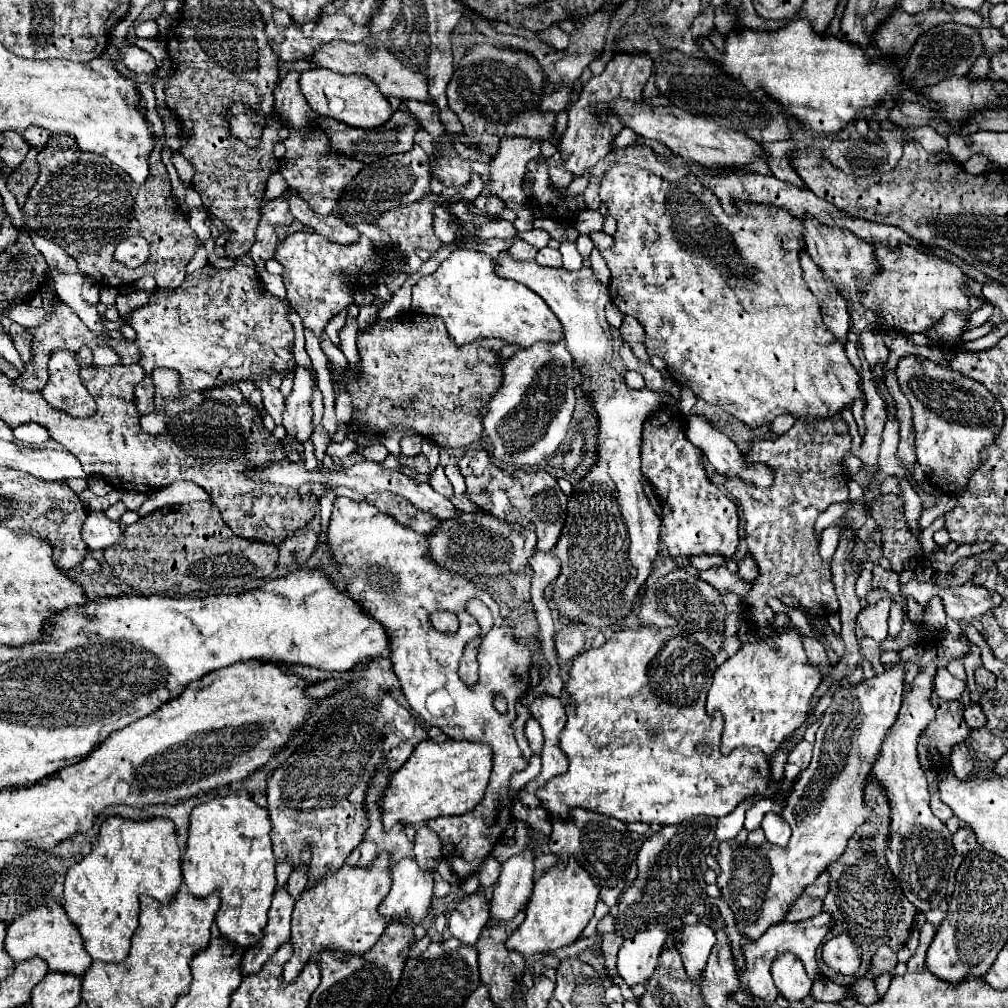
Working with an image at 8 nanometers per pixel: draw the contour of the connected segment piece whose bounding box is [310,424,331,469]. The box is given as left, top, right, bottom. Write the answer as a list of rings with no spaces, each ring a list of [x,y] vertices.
[[[322,424],[313,426],[313,432],[311,434],[311,441],[314,445],[315,455],[318,459],[318,469],[323,468],[322,459],[326,454],[326,448],[331,442],[331,437],[327,434]]]

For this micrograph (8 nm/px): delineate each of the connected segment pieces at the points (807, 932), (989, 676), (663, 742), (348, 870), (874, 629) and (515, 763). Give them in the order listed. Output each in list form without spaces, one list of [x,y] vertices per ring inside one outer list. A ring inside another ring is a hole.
[[[821,912],[809,920],[803,922],[781,922],[777,926],[771,926],[769,930],[765,930],[765,934],[761,934],[761,938],[743,938],[741,940],[741,952],[745,956],[745,970],[737,970],[739,982],[745,984],[745,988],[755,994],[757,998],[765,1000],[765,1002],[773,1002],[777,998],[777,988],[773,986],[773,978],[771,978],[771,964],[777,960],[779,954],[791,952],[797,958],[801,958],[805,962],[807,974],[817,980],[819,978],[819,968],[815,962],[815,952],[819,948],[819,944],[823,942],[825,934],[831,930],[833,920],[829,914]]]
[[[983,666],[975,670],[975,680],[977,680],[977,684],[979,684],[981,688],[985,688],[985,690],[993,690],[993,686],[997,686],[995,674],[989,672],[989,670],[985,670]]]
[[[643,626],[639,632],[635,630],[619,630],[615,634],[609,636],[609,640],[601,646],[601,648],[589,648],[585,652],[581,652],[569,670],[569,682],[567,682],[567,704],[565,704],[565,712],[567,712],[567,726],[561,734],[561,750],[565,752],[567,760],[569,760],[569,770],[561,776],[555,776],[547,782],[547,788],[539,788],[535,794],[541,802],[541,808],[547,810],[549,820],[553,816],[559,816],[561,820],[569,820],[569,810],[573,808],[585,808],[585,810],[593,810],[611,818],[617,818],[625,824],[629,822],[657,822],[657,824],[677,824],[683,822],[687,818],[705,814],[705,816],[715,816],[721,818],[725,814],[729,814],[741,800],[745,800],[751,794],[761,794],[761,796],[773,796],[779,788],[779,784],[773,784],[769,788],[769,762],[767,758],[753,748],[737,748],[733,750],[729,756],[723,756],[719,752],[719,742],[721,742],[721,732],[723,732],[723,718],[719,714],[715,714],[713,718],[707,716],[705,712],[705,698],[711,686],[711,678],[715,672],[715,662],[713,662],[713,654],[709,650],[705,650],[699,642],[695,642],[693,638],[689,638],[681,628],[653,628],[653,626]]]
[[[383,852],[369,868],[343,866],[341,870],[323,878],[317,886],[307,888],[293,908],[293,948],[309,952],[309,958],[317,958],[321,950],[331,950],[333,954],[337,954],[337,958],[369,952],[387,926],[385,918],[377,914],[377,906],[387,896],[389,886],[389,856]]]
[[[883,598],[877,604],[869,604],[867,608],[863,608],[857,616],[857,626],[875,642],[883,642],[887,638],[887,616],[891,602],[891,598]]]
[[[339,496],[333,506],[327,540],[339,562],[341,576],[349,596],[365,608],[375,620],[379,620],[391,638],[391,662],[401,682],[401,690],[409,706],[431,726],[443,730],[451,740],[471,740],[487,744],[493,750],[493,772],[489,790],[481,804],[473,812],[459,816],[443,816],[429,820],[427,826],[439,836],[443,844],[443,858],[459,880],[467,880],[483,860],[493,852],[495,844],[501,842],[507,826],[511,824],[513,798],[509,794],[509,780],[515,772],[527,768],[517,740],[513,736],[513,722],[517,720],[515,706],[525,700],[529,690],[529,670],[533,666],[533,652],[519,644],[499,616],[497,602],[475,584],[455,578],[447,570],[439,568],[429,560],[427,536],[413,532],[397,524],[391,516],[381,514],[369,502],[357,502]],[[471,598],[483,600],[493,614],[493,628],[481,638],[479,646],[479,682],[467,686],[457,676],[463,648],[473,640],[481,628],[477,620],[465,610]],[[435,610],[451,610],[459,616],[459,632],[443,634],[437,632],[429,620]],[[501,694],[507,700],[507,714],[499,714],[493,706],[495,696]]]

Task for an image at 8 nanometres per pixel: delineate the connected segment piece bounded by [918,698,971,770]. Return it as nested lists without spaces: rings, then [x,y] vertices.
[[[935,698],[933,706],[935,706],[935,720],[927,726],[918,744],[919,762],[923,770],[935,768],[931,758],[927,758],[927,750],[939,752],[941,754],[939,766],[945,764],[947,768],[951,750],[957,744],[965,742],[971,734],[971,728],[963,720],[963,714],[961,714],[963,706],[959,702],[947,702],[947,700]]]

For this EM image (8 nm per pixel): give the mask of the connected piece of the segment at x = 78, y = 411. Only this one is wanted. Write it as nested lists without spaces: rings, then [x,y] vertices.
[[[69,350],[53,352],[49,360],[49,382],[43,388],[43,396],[51,406],[87,418],[95,412],[95,402],[83,386],[79,372],[77,354],[69,354]]]

